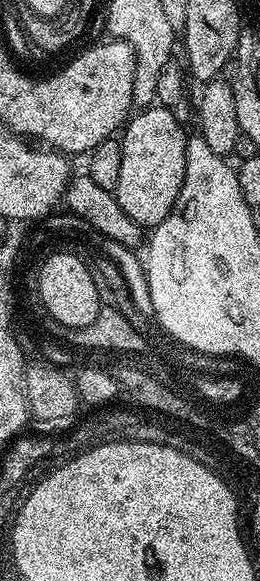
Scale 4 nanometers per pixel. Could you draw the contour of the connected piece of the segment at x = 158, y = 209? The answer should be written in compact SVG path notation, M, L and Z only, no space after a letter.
M161 104L140 108L138 112L126 122L121 133L121 176L117 178L114 195L121 203L121 211L150 231L163 222L165 215L173 211L173 203L177 203L185 179L188 134L183 133L176 114Z

